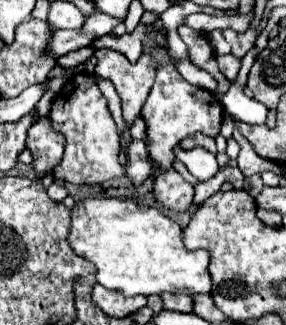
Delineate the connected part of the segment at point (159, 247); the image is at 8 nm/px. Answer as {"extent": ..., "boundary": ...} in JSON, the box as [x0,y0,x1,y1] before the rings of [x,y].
{"extent":[69,198,211,296],"boundary":[[[87,198],[71,208],[69,246],[81,258],[97,266],[97,282],[123,296],[133,294],[199,294],[211,290],[207,252],[189,252],[181,242],[181,228],[157,208],[139,206],[133,200]]]}

